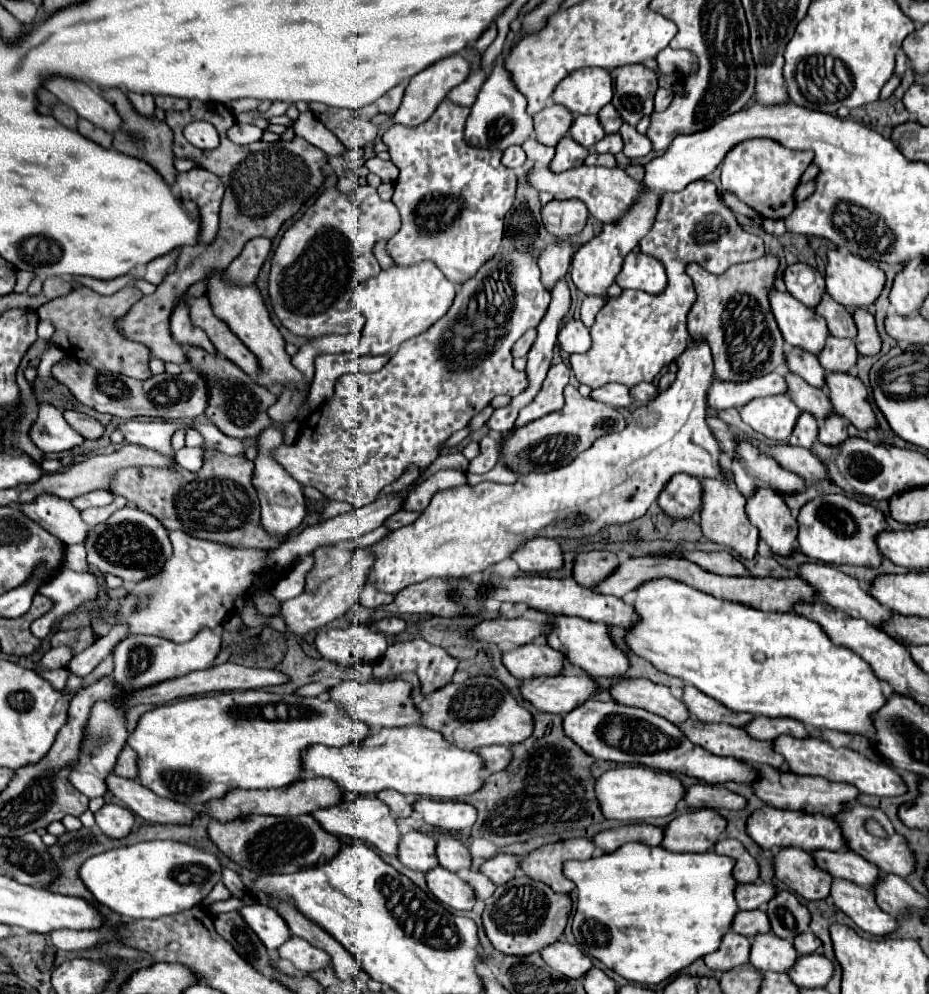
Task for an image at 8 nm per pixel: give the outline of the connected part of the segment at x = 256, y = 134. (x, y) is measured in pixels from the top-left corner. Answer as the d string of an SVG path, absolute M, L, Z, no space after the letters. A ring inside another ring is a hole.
M235 123L229 131L227 131L227 137L237 143L237 145L251 145L255 141L259 141L263 135L263 131L255 125L243 125L243 123Z

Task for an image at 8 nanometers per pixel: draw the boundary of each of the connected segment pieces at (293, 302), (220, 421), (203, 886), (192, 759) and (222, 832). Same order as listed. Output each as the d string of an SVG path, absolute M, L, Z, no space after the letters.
M357 185L349 195L341 193L337 187L325 189L305 211L305 215L285 231L279 247L275 249L269 275L269 295L279 321L291 333L307 339L327 333L359 333L365 325L365 319L351 307L351 291L357 283L379 275L381 267L373 255L373 247L397 233L399 225L401 221L397 207L391 201L381 201L373 187Z
M183 347L183 349L187 355L187 365L193 371L201 373L205 379L207 385L205 415L217 429L221 429L229 437L245 439L245 437L257 437L265 427L271 425L267 409L277 401L277 397L269 389L257 385L245 371L241 371L235 363L217 353L201 351L201 347Z
M141 841L129 847L109 849L89 857L79 877L95 901L133 919L159 919L191 909L205 899L221 879L221 863L215 855L179 841Z
M233 691L233 692L217 692L215 694L206 694L203 697L189 697L189 699L181 699L175 701L171 705L161 705L155 707L147 713L143 713L137 721L135 731L129 735L127 745L137 753L137 763L139 763L139 783L149 787L151 791L155 791L161 797L185 803L189 807L199 807L205 805L207 801L215 799L215 797L223 797L227 791L231 789L277 789L277 787L285 787L291 785L293 781L297 781L301 777L301 751L313 743L323 743L329 747L343 747L347 743L355 743L365 739L369 733L367 725L347 717L345 713L341 713L337 709L335 703L331 703L327 697L297 697L297 695L277 695L277 693L265 693L265 691Z
M251 815L245 819L235 819L229 823L211 821L209 827L211 841L219 847L219 851L241 867L267 875L267 873L297 873L301 869L327 863L333 855L339 853L339 837L327 833L311 815L299 817L267 817L267 815Z

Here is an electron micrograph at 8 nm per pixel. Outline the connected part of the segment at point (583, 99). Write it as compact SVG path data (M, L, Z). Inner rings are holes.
M585 67L573 71L569 79L563 79L551 97L573 115L599 113L599 109L613 97L613 83L609 71L601 71L601 67Z

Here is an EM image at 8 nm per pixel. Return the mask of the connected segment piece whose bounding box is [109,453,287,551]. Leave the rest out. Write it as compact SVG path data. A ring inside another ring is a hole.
M219 455L203 463L199 473L189 473L183 467L155 469L155 467L129 467L121 469L111 483L115 495L123 495L127 501L135 503L141 511L157 517L165 529L181 529L197 539L207 539L213 543L229 547L255 547L255 549L275 549L287 537L269 537L261 527L259 541L259 499L255 487L251 485L253 463L245 455Z

